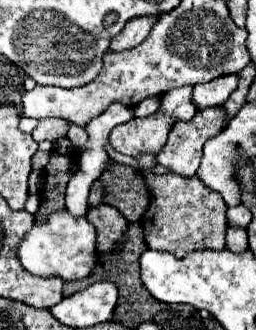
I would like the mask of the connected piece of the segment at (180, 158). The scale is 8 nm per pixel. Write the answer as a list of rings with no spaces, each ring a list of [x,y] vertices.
[[[217,106],[199,110],[189,122],[177,122],[169,132],[165,148],[157,154],[157,162],[175,174],[193,176],[199,168],[205,140],[223,130],[223,116],[223,108]]]

